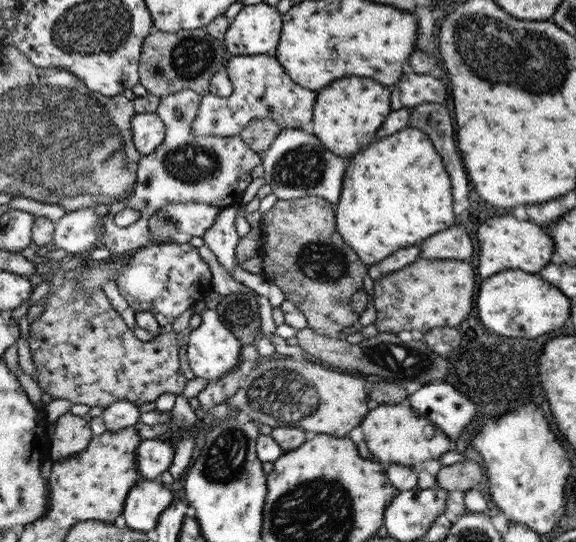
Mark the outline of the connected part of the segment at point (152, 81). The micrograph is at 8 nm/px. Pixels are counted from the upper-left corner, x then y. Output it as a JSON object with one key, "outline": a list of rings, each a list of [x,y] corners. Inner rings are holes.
{"outline":[[[204,27],[178,32],[162,32],[153,28],[143,38],[140,52],[137,63],[139,84],[146,89],[146,93],[159,100],[183,89],[191,89],[201,97],[209,95],[209,80],[223,69],[227,56],[221,40],[210,36]]]}

